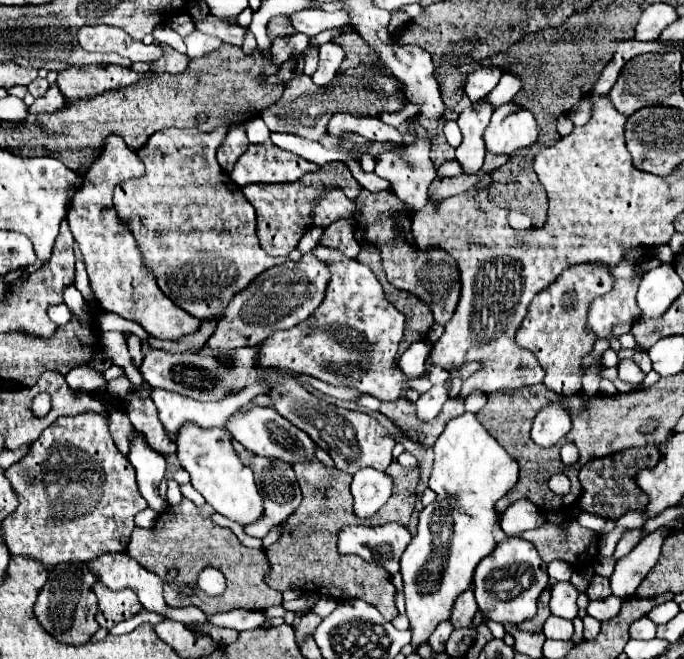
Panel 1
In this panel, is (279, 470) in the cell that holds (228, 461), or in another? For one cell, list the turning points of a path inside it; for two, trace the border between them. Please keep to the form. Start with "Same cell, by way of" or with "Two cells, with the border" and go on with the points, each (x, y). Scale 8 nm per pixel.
Two cells, with the border (239, 456), (242, 462), (253, 470), (257, 489), (263, 498), (262, 518), (253, 526), (245, 527)

